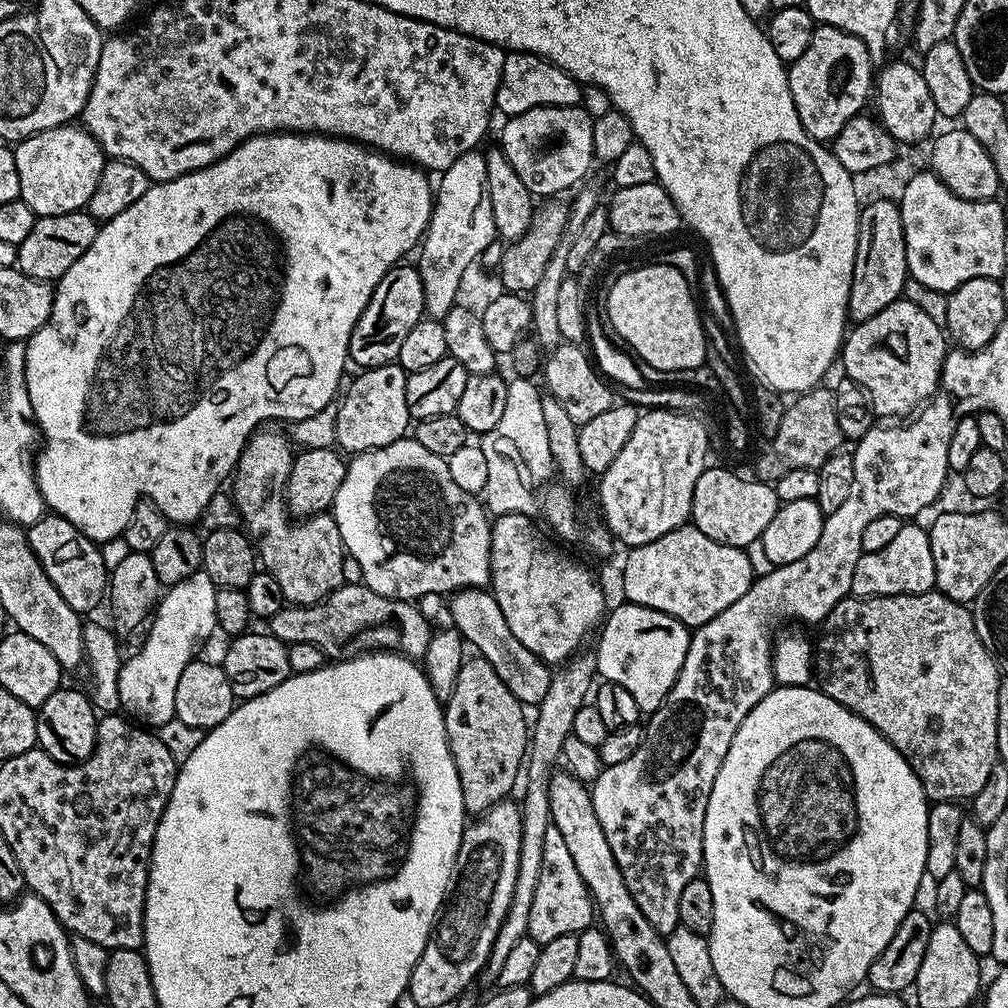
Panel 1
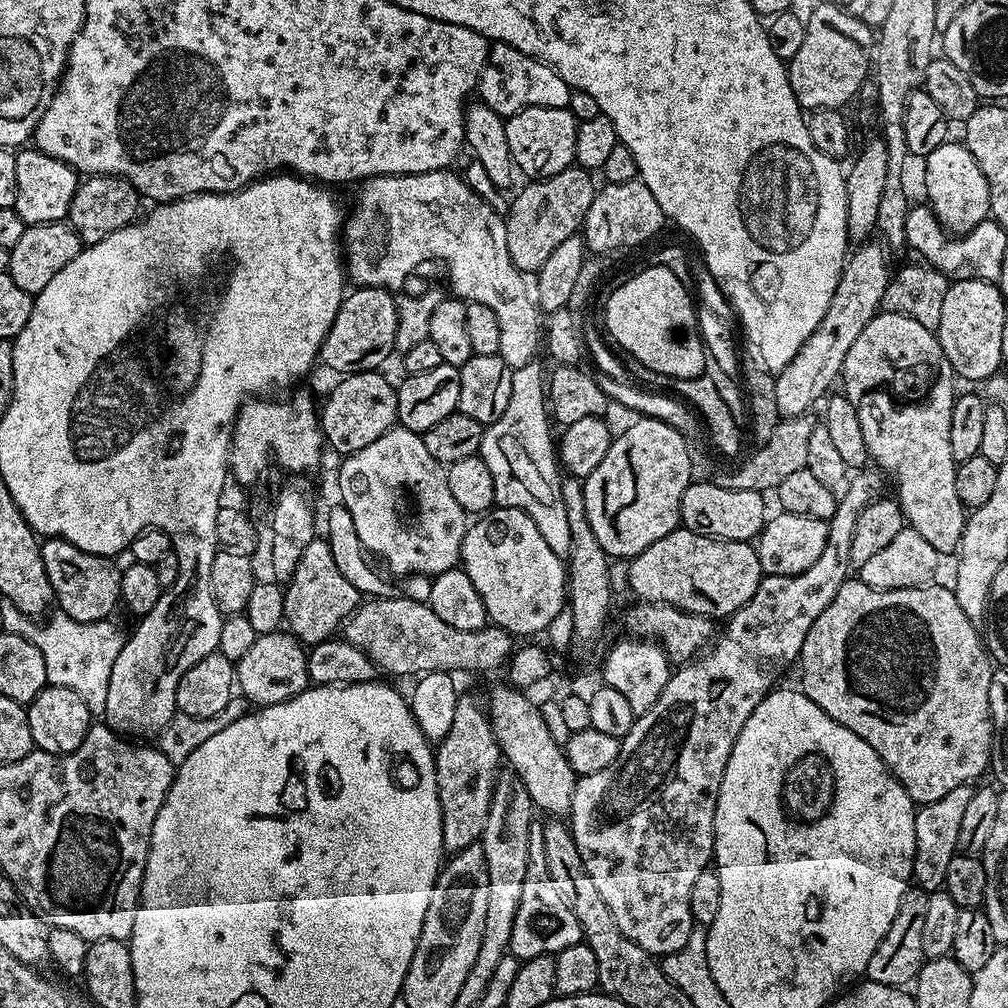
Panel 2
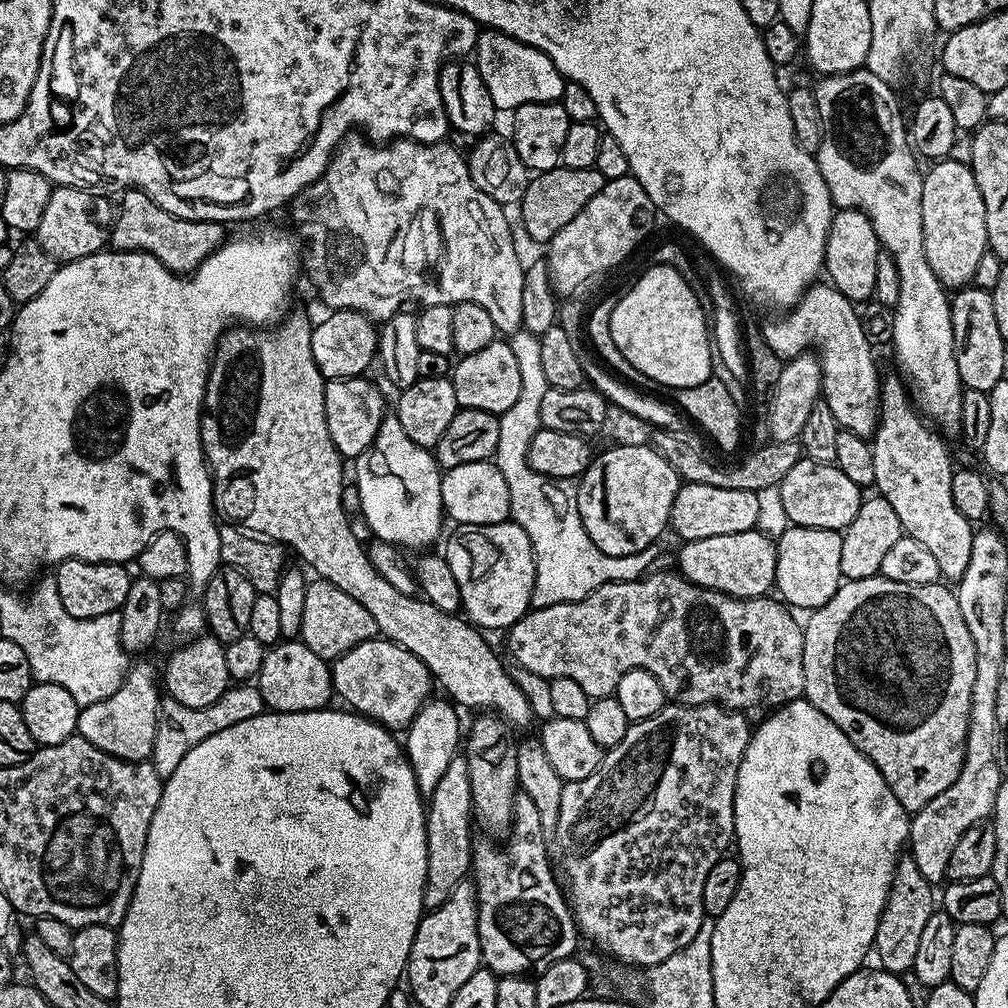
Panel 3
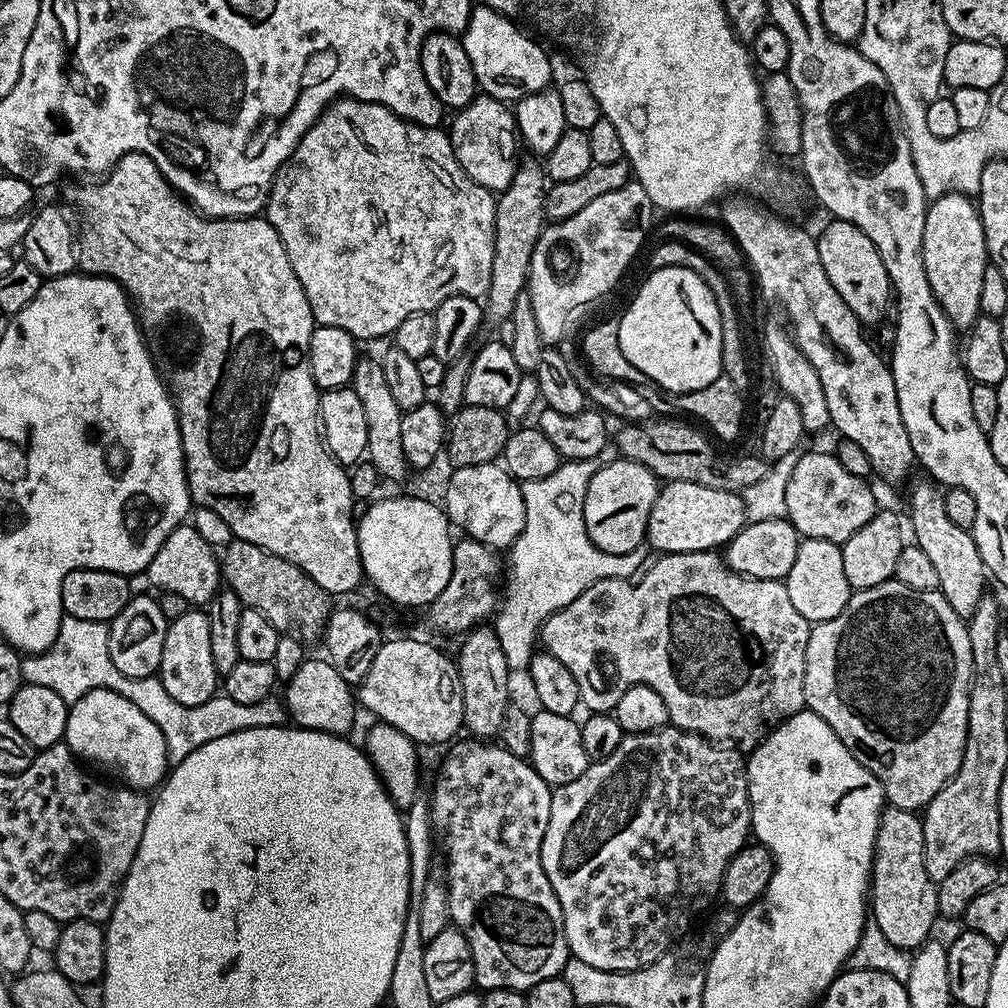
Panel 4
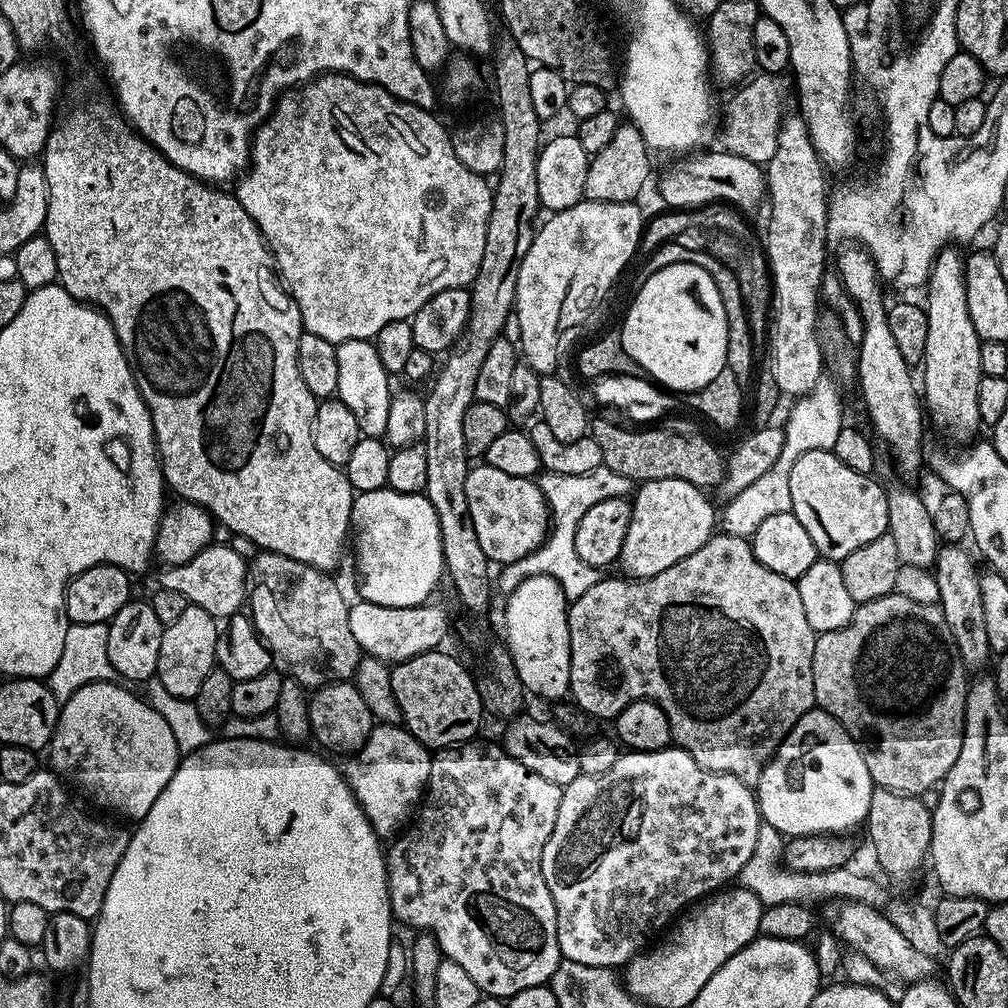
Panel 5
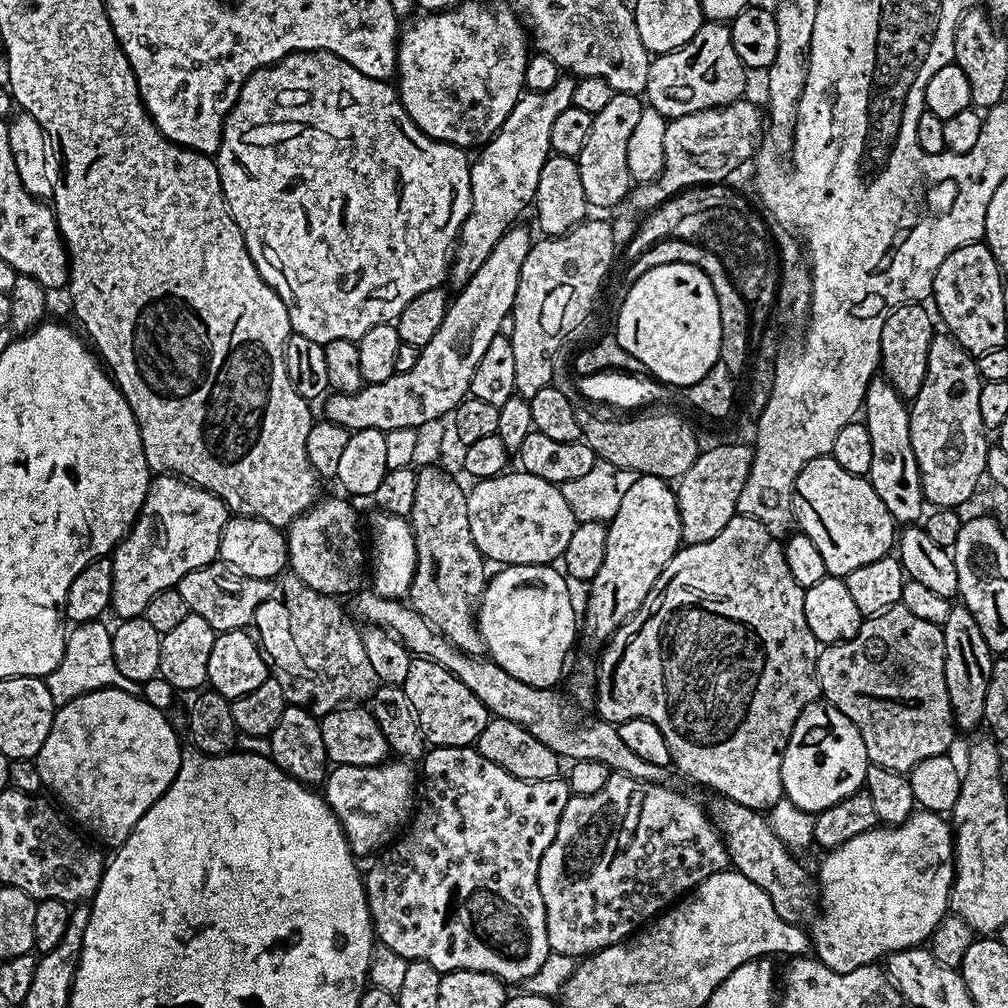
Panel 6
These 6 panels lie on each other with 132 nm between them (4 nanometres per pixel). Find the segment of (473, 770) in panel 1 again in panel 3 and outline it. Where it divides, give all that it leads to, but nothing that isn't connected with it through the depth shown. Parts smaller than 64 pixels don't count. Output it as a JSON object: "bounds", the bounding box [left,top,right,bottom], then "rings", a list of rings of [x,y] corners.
{"bounds":[424,754,474,910],"rings":[[[457,754],[450,762],[446,774],[426,800],[426,886],[424,906],[431,910],[442,906],[450,898],[454,886],[469,875],[472,866],[472,845],[474,843],[474,817],[472,814],[472,791],[468,761]]]}

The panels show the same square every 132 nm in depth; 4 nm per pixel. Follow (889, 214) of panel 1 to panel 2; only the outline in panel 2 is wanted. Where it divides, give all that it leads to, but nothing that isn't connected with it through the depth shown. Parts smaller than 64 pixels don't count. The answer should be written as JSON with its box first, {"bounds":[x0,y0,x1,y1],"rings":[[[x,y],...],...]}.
{"bounds":[774,243,890,417],"rings":[[[861,243],[845,259],[840,281],[834,290],[834,298],[830,298],[830,306],[822,322],[818,322],[814,334],[810,334],[802,350],[794,354],[791,362],[782,371],[775,373],[774,398],[778,398],[781,417],[811,413],[811,408],[816,403],[819,405],[829,395],[828,387],[835,380],[837,383],[838,377],[843,373],[850,346],[854,346],[858,334],[862,334],[862,330],[866,330],[866,326],[876,317],[876,313],[881,311],[880,303],[890,279],[890,256],[883,243],[872,243]]]}

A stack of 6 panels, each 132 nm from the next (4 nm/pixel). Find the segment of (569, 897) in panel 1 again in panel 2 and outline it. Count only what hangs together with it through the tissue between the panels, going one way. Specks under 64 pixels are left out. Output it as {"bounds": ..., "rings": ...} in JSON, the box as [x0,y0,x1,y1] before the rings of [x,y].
{"bounds":[508,830,581,962],"rings":[[[533,830],[530,834],[530,858],[526,866],[526,882],[522,882],[522,902],[518,914],[514,914],[514,928],[510,930],[508,952],[523,962],[539,956],[550,956],[566,950],[566,946],[581,943],[580,923],[568,903],[558,894],[554,878],[546,866],[546,846],[542,846],[542,834]]]}

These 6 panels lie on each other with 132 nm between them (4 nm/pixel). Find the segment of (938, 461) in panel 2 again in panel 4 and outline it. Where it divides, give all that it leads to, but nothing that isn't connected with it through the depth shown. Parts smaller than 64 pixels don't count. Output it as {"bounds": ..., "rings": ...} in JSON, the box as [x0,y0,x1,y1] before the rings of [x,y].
{"bounds":[908,483,986,618],"rings":[[[927,483],[914,485],[912,493],[908,496],[908,516],[912,519],[912,532],[916,535],[913,536],[914,543],[930,557],[934,571],[938,573],[938,591],[944,595],[946,602],[950,602],[954,614],[967,618],[974,614],[974,606],[978,606],[978,602],[986,594],[984,588],[986,569],[982,562],[982,554],[978,554],[978,546],[974,542],[971,531],[962,526],[954,526],[954,522],[950,522],[950,517],[946,515],[944,492],[935,483]]]}

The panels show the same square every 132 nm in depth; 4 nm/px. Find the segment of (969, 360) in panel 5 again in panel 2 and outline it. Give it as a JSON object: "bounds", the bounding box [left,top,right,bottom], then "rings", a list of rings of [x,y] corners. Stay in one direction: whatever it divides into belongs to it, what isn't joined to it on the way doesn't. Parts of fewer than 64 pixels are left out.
{"bounds":[926,142,990,234],"rings":[[[946,142],[938,146],[926,160],[926,204],[936,215],[940,227],[948,234],[967,234],[982,221],[989,219],[990,186],[986,186],[986,174],[978,170],[974,154],[962,142]]]}

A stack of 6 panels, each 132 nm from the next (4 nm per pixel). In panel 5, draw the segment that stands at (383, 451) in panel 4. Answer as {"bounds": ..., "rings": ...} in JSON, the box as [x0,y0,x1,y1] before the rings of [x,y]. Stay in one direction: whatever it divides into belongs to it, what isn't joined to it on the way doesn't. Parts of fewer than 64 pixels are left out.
{"bounds":[336,340,394,437],"rings":[[[347,340],[336,345],[336,353],[338,354],[336,396],[354,413],[361,437],[383,437],[394,388],[393,385],[388,385],[390,373],[386,366],[382,366],[382,358],[378,358],[375,343],[372,340]]]}

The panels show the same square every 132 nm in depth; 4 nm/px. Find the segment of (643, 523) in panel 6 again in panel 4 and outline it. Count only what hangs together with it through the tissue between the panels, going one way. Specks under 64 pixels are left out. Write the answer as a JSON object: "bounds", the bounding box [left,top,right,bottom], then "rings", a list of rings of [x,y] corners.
{"bounds":[647,480,744,553],"rings":[[[669,480],[661,487],[648,519],[647,547],[657,548],[657,553],[711,552],[727,546],[744,528],[744,498],[739,492],[714,490],[710,486],[698,486],[694,482]]]}

